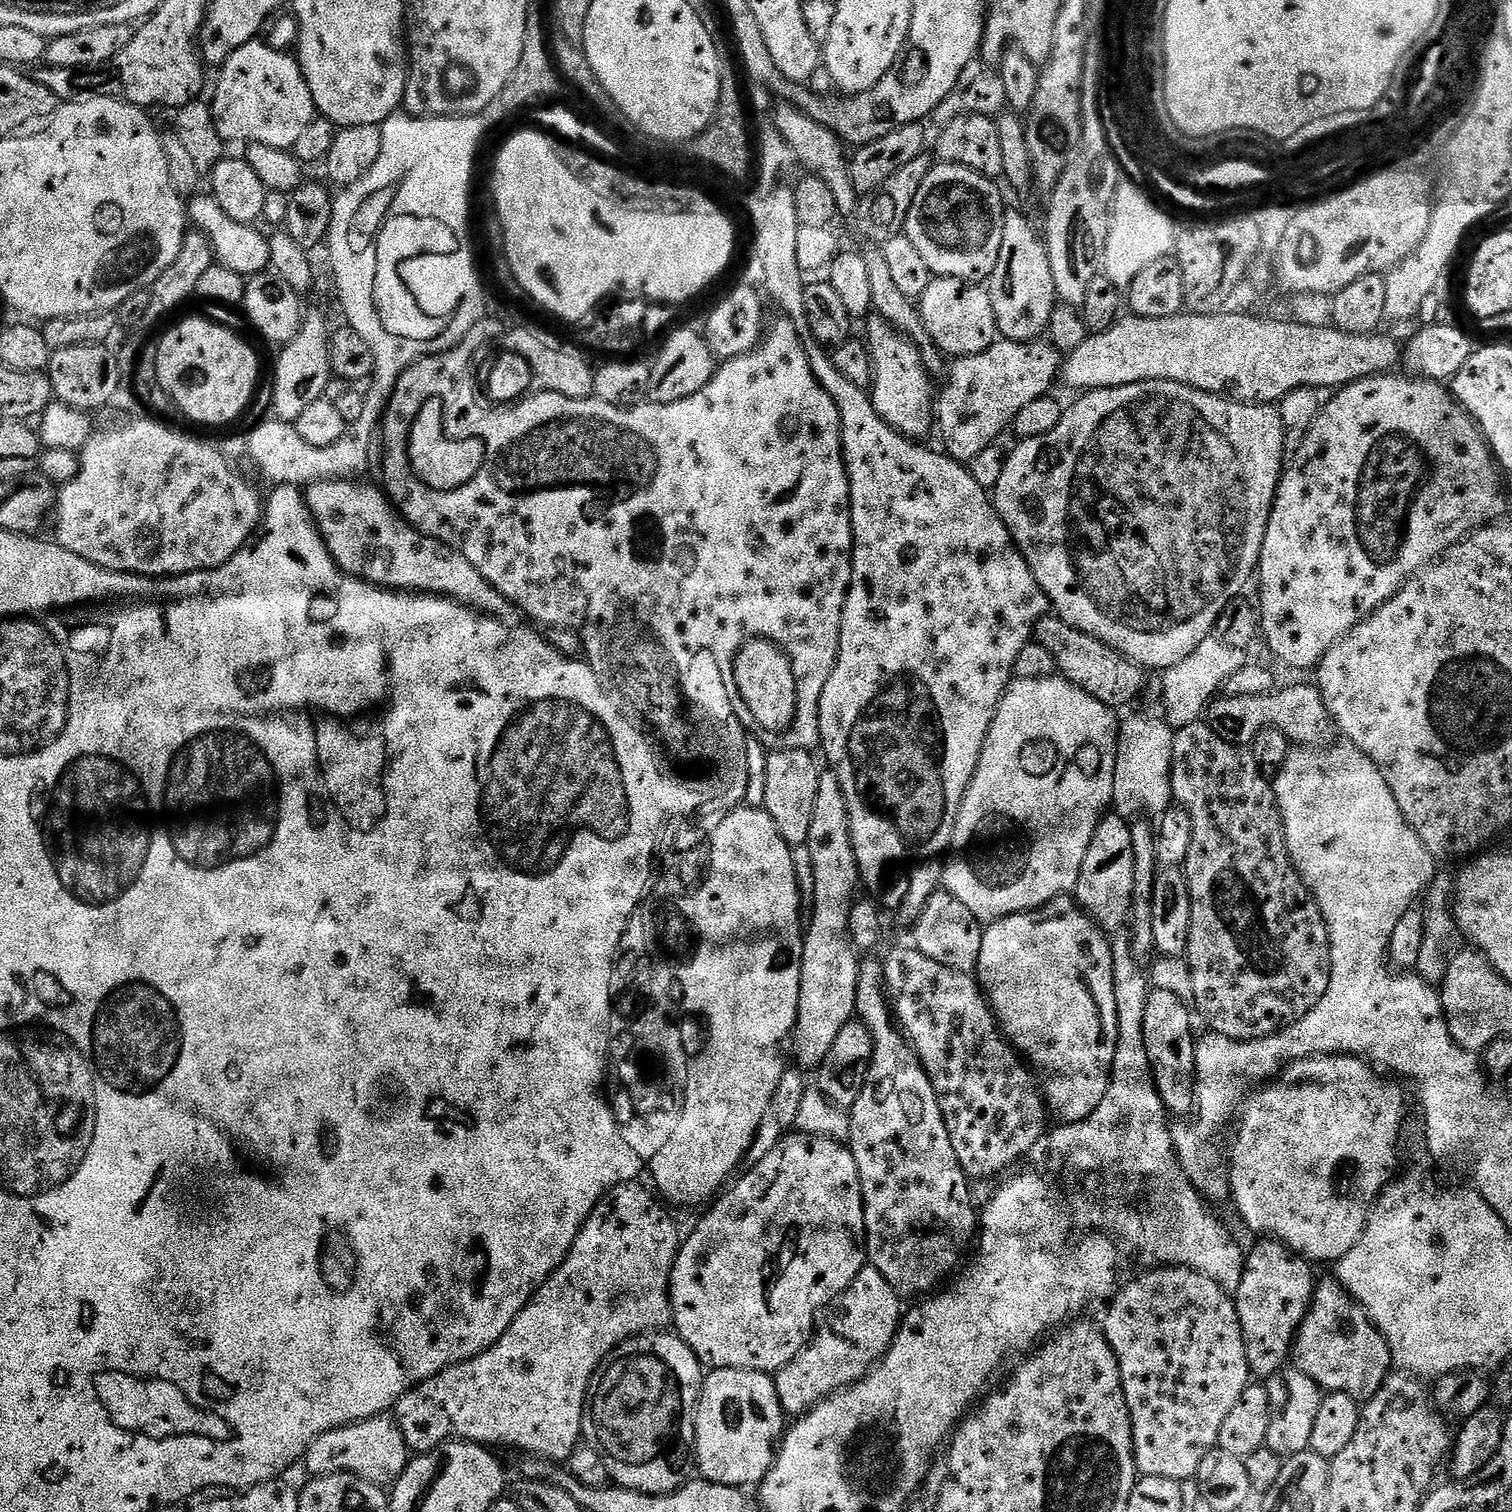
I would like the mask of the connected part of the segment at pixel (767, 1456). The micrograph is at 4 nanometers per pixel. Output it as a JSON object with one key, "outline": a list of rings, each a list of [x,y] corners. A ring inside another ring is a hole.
{"outline":[[[718,1368],[709,1371],[705,1375],[700,1400],[696,1404],[694,1464],[700,1467],[699,1475],[705,1480],[731,1488],[759,1485],[774,1463],[778,1441],[786,1431],[784,1420],[786,1413],[780,1405],[775,1379],[769,1373],[753,1372],[750,1368]]]}

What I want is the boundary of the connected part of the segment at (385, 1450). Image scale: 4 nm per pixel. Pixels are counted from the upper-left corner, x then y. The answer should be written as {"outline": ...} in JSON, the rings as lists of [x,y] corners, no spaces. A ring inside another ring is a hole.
{"outline":[[[385,1414],[322,1434],[308,1447],[306,1465],[312,1474],[331,1474],[339,1470],[360,1476],[372,1484],[391,1486],[406,1470],[409,1459],[410,1449],[399,1424],[391,1415]]]}

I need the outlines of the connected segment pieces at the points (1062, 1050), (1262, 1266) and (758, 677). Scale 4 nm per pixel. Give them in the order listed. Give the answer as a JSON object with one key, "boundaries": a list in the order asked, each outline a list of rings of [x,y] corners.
{"boundaries":[[[[1075,911],[1041,924],[1031,920],[1028,914],[995,921],[982,938],[982,954],[976,967],[978,983],[1001,1033],[1042,1081],[1047,1111],[1051,1115],[1053,1112],[1064,1126],[1079,1126],[1098,1110],[1113,1079],[1112,1067],[1119,1040],[1115,992],[1117,957],[1112,957],[1109,937],[1096,921],[1083,911]]],[[[1264,1238],[1256,1243],[1260,1244],[1254,1245],[1252,1252],[1250,1248],[1247,1253],[1242,1282],[1234,1293],[1234,1299],[1238,1322],[1242,1326],[1249,1373],[1253,1377],[1269,1378],[1289,1363],[1294,1352],[1296,1334],[1312,1307],[1313,1265],[1279,1240]]],[[[755,640],[748,643],[741,650],[736,663],[736,677],[738,678],[738,688],[742,690],[742,698],[746,698],[746,706],[750,706],[750,718],[759,728],[764,728],[771,734],[784,732],[789,727],[795,725],[796,714],[796,686],[795,677],[792,675],[788,664],[784,662],[784,655],[772,644],[766,642],[758,642]]]]}

